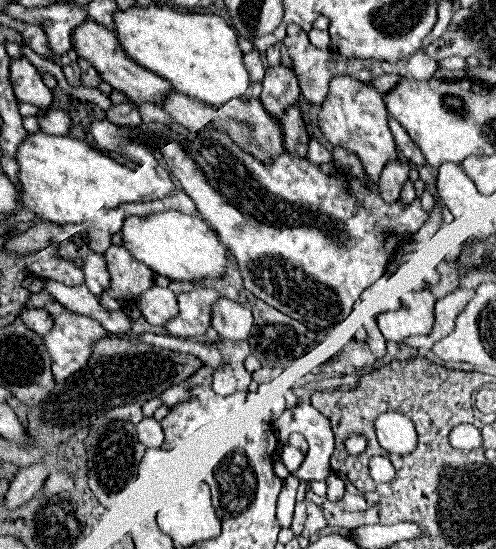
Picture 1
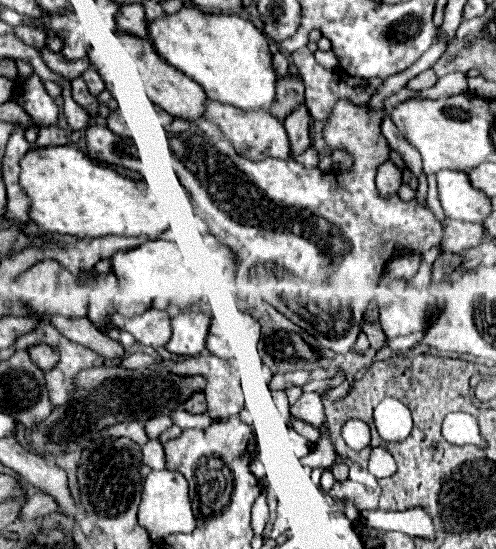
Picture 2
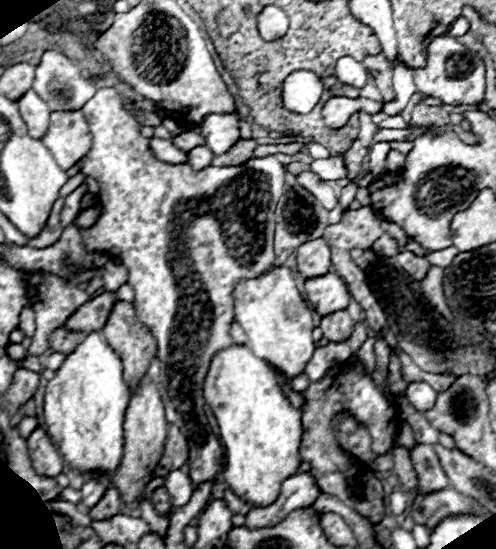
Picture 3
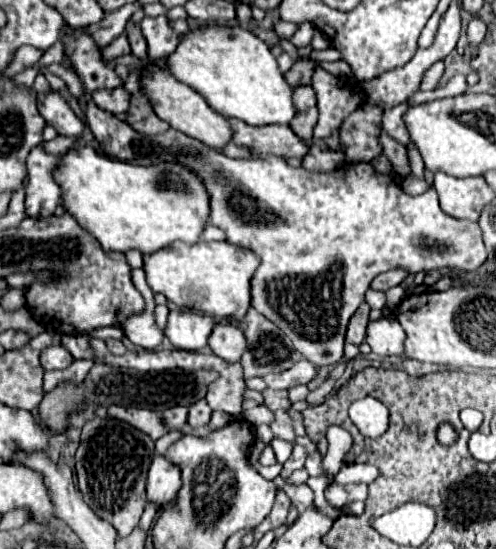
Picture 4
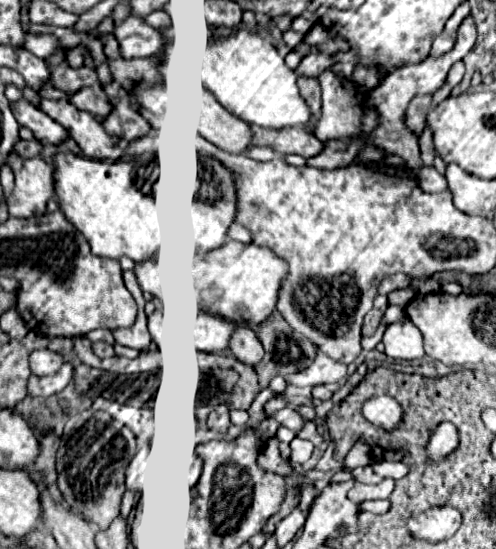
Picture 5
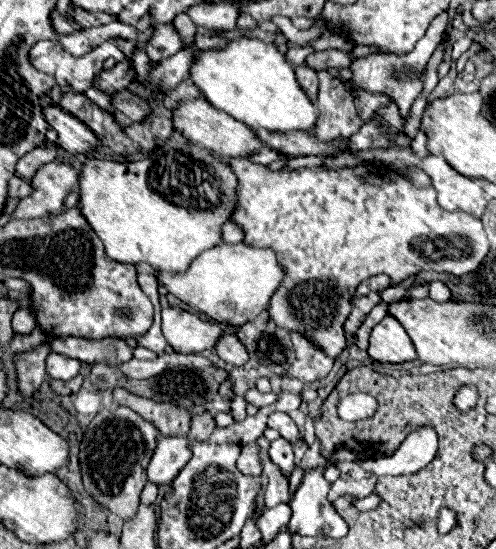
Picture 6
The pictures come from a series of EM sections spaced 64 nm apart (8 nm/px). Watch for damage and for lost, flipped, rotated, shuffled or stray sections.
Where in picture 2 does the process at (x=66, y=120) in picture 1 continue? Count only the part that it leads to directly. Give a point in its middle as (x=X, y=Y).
(x=47, y=136)

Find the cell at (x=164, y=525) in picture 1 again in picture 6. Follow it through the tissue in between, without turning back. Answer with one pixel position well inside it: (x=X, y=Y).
(x=173, y=453)

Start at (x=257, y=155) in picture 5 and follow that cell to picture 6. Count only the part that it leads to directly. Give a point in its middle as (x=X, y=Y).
(x=265, y=156)

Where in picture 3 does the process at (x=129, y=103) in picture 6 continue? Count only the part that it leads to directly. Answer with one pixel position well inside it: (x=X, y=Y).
(x=179, y=484)

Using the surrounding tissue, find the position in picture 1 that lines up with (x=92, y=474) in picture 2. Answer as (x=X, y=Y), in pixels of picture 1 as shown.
(x=96, y=453)

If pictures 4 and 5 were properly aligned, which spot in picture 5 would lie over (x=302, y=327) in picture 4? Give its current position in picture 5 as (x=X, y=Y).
(x=319, y=327)

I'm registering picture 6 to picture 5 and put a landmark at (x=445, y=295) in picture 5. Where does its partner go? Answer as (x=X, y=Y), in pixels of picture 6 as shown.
(x=432, y=295)

